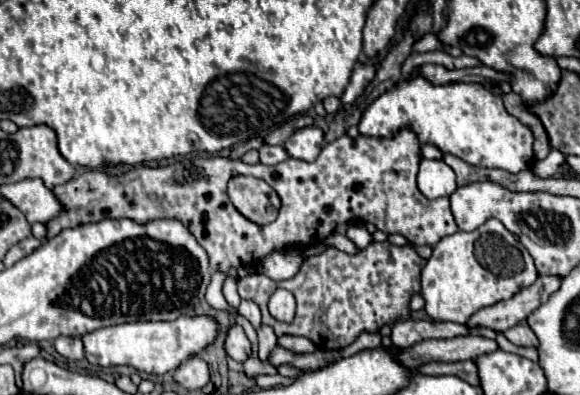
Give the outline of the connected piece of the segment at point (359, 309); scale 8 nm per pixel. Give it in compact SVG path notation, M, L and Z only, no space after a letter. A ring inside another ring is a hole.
M372 241L366 249L358 251L356 255L348 255L336 247L330 247L320 255L308 257L304 261L300 273L288 281L274 281L262 273L250 273L250 275L238 279L238 293L242 299L252 299L260 307L262 323L274 327L278 337L280 335L302 335L302 337L308 337L310 341L314 341L314 345L318 349L334 351L334 349L348 347L364 331L378 333L378 329L382 325L392 327L396 321L408 319L410 317L410 297L414 293L420 293L420 273L424 269L424 265L426 265L426 259L422 259L414 249L396 247L390 241L384 241L384 243ZM278 287L288 289L296 297L296 317L290 325L274 319L268 311L268 299Z

